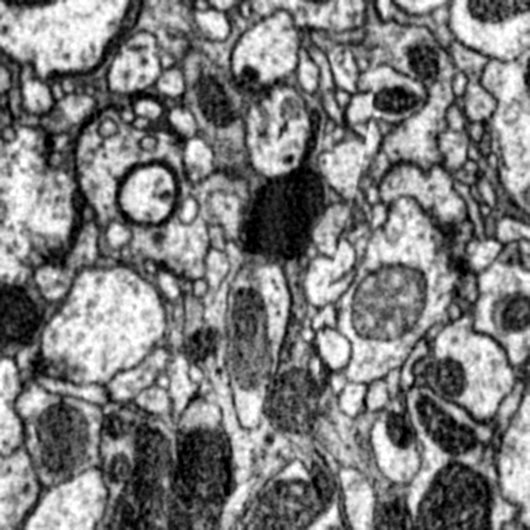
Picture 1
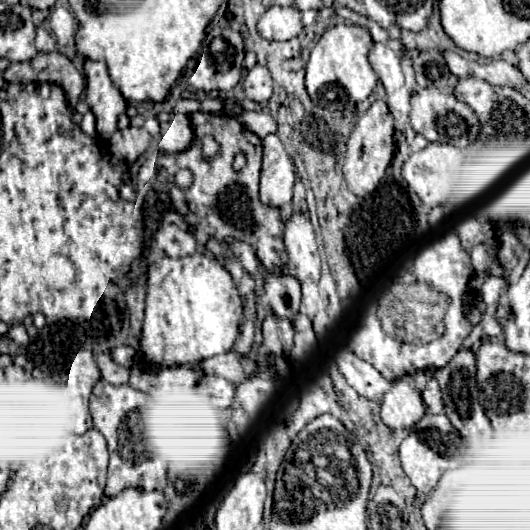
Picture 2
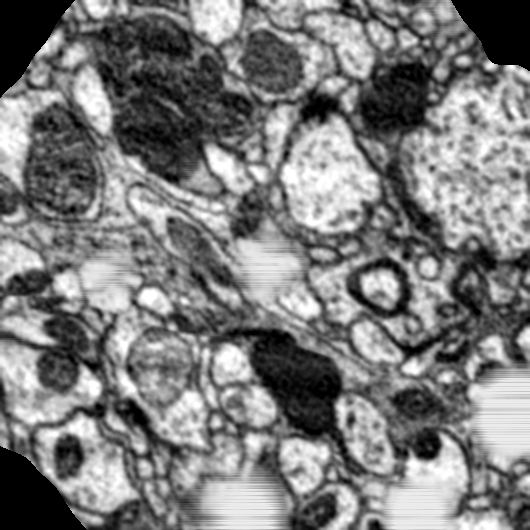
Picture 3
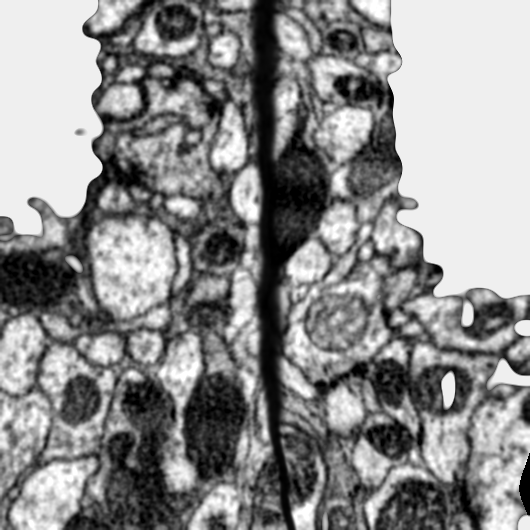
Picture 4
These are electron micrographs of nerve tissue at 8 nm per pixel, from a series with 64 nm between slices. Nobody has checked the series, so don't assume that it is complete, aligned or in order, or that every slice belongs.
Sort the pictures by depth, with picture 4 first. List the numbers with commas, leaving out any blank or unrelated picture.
4, 2, 3, 1

